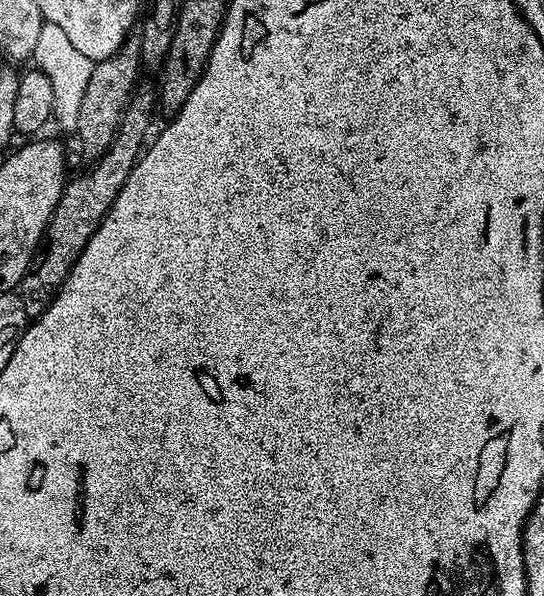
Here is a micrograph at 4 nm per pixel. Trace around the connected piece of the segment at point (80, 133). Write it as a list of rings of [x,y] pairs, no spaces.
[[[137,33],[130,34],[114,55],[94,62],[91,77],[87,77],[87,89],[83,89],[83,101],[79,105],[75,128],[81,155],[89,165],[96,164],[97,160],[103,157],[103,153],[107,153],[111,141],[115,141],[125,106],[129,104],[129,98],[138,86],[137,74],[140,71],[143,71],[141,37]]]

